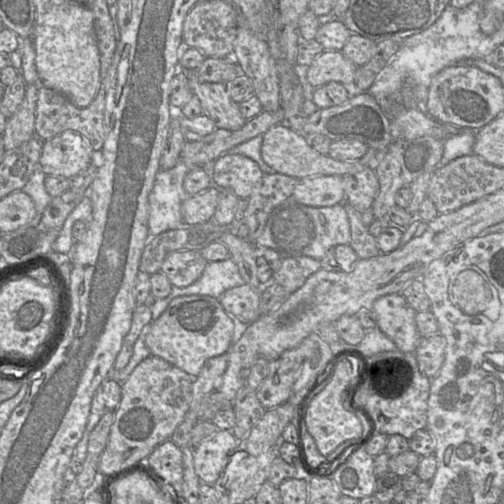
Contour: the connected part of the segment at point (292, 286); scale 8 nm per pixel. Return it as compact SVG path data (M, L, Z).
M308 256L281 259L280 268L273 273L272 280L291 294L299 289L313 273L321 269L320 260Z

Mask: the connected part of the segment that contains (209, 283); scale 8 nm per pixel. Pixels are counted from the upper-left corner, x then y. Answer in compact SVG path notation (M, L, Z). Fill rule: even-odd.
M232 258L222 261L208 261L202 275L186 287L172 286L165 298L156 298L150 307L152 320L156 320L165 311L171 300L179 296L208 295L218 298L228 289L246 284Z

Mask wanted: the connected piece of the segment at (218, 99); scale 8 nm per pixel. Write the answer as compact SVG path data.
M194 69L183 70L192 93L201 102L204 114L214 121L217 128L234 131L243 127L247 120L241 114L239 104L231 99L226 84L203 82L197 78Z

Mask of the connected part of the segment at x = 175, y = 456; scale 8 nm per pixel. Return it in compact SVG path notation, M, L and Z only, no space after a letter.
M169 439L156 446L145 462L183 496L182 452L173 441Z

